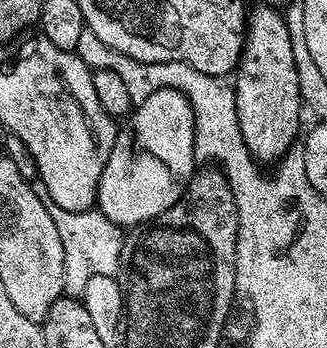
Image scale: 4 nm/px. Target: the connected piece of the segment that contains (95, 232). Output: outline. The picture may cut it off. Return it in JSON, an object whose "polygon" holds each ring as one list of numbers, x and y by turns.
{"polygon":[[40,190,39,199,45,205,45,209,53,217,53,225,57,225,57,233,61,236,61,245,65,249,65,285,64,292,71,297,82,297,85,293,85,285,93,277,102,275,119,274,119,262,121,261,121,249,125,238,125,231,98,209,90,211,70,211,61,209,53,201,48,191]]}

